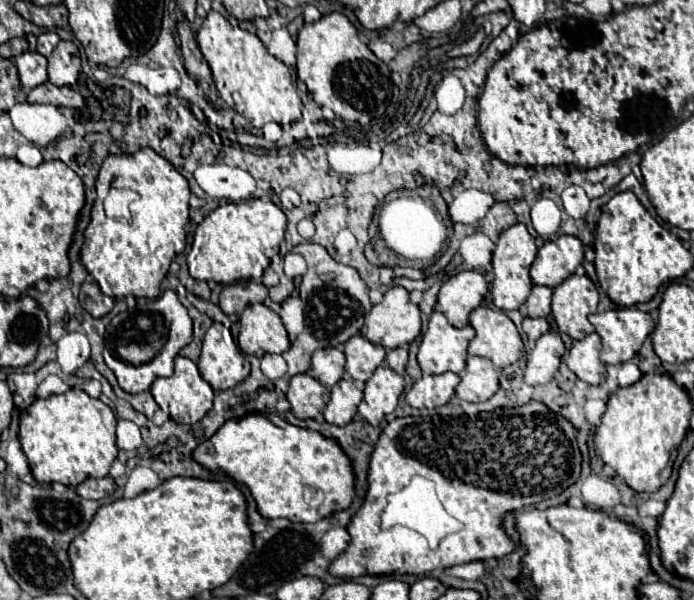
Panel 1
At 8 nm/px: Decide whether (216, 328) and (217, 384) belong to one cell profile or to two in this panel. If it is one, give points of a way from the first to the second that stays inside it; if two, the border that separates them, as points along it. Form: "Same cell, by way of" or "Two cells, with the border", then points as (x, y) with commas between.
Same cell, by way of (214, 350), (220, 361), (213, 373)

